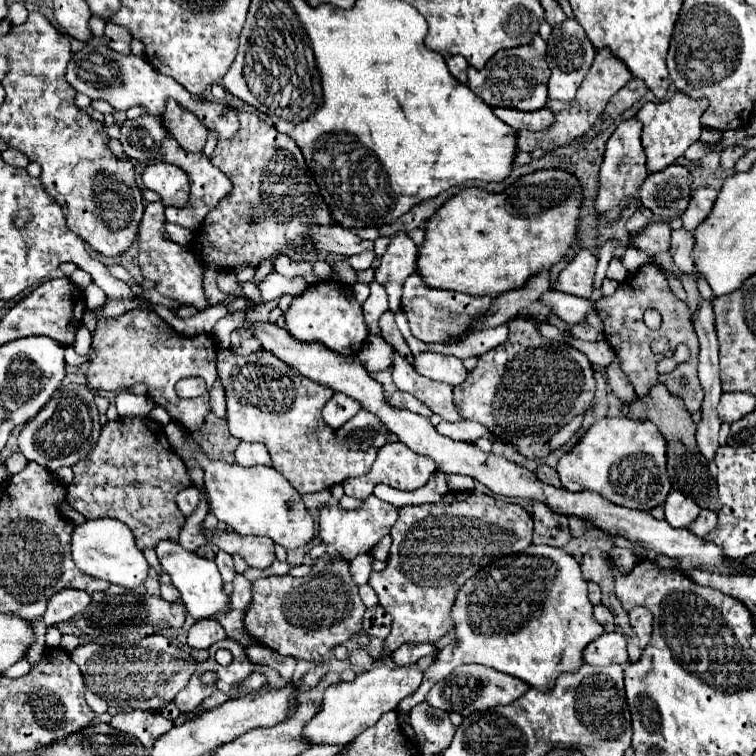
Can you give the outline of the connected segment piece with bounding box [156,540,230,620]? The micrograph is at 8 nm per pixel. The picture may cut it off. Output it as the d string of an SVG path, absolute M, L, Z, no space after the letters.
M170 540L158 542L156 554L158 554L162 570L166 574L170 574L172 584L178 588L180 598L186 604L188 614L194 620L212 618L218 612L230 612L230 608L228 608L228 596L222 590L222 578L220 578L220 572L218 572L218 568L216 568L214 562L210 562L206 558L200 558L196 552L184 550L178 542L170 542Z

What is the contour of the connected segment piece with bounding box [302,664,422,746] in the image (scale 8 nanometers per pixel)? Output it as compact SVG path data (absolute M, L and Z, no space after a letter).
M412 664L394 670L388 666L376 666L368 672L358 674L352 682L330 684L324 690L324 700L320 704L318 714L304 726L302 734L312 746L320 746L320 744L346 746L366 728L374 726L384 712L396 710L402 698L418 690L420 682L422 682L422 672L416 670L416 666Z

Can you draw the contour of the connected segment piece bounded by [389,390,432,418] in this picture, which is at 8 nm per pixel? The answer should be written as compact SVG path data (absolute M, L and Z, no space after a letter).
M397 390L389 397L389 400L391 405L399 409L407 409L411 412L416 412L416 414L422 414L424 418L430 418L432 416L432 410L408 392Z

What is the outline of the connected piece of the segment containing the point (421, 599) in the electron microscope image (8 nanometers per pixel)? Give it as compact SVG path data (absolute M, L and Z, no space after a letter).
M448 492L436 504L410 504L398 508L398 520L392 526L392 548L388 564L382 572L372 572L368 584L378 594L380 606L392 616L392 632L384 640L386 650L394 652L404 642L434 644L448 630L454 628L450 606L462 582L472 578L480 568L506 554L520 554L532 544L532 516L518 504L496 500L482 492Z

